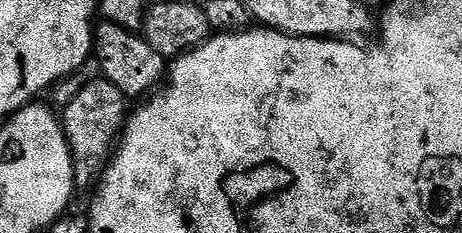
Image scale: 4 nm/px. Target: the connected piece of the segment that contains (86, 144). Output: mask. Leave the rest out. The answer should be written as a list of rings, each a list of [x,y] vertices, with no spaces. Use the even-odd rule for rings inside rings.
[[[96,77],[86,84],[61,112],[60,122],[69,143],[70,156],[73,157],[74,188],[77,194],[91,196],[102,182],[115,143],[125,130],[128,118],[128,100],[116,85]]]

